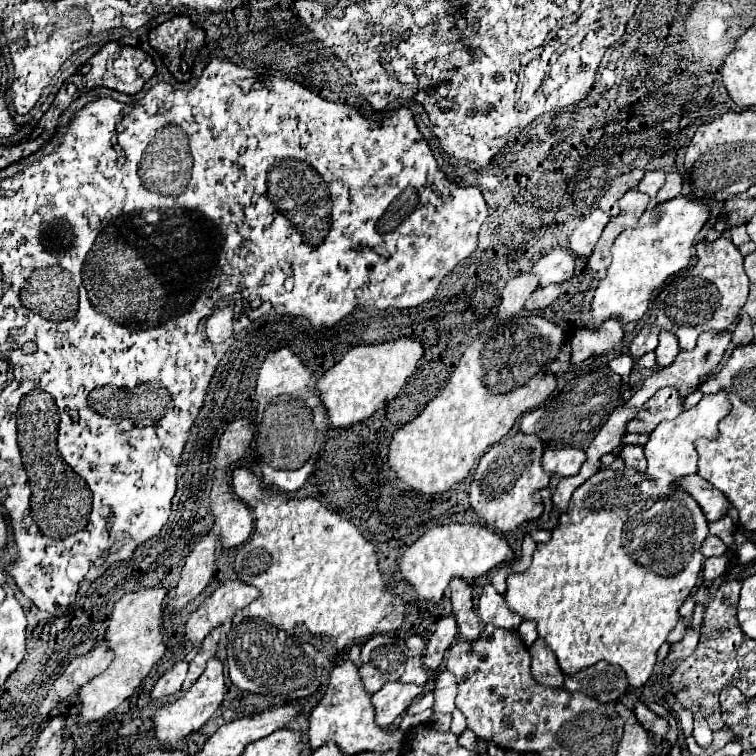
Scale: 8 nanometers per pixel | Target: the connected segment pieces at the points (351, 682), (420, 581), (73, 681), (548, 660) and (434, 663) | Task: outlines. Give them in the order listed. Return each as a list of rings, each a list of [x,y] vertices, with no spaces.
[[[343,661],[341,665],[337,665],[331,671],[325,695],[321,697],[321,701],[309,715],[307,743],[311,745],[311,749],[317,749],[323,743],[333,741],[345,755],[357,755],[361,751],[385,753],[389,749],[399,749],[403,733],[399,729],[387,731],[387,729],[377,727],[373,721],[373,715],[375,713],[373,713],[373,705],[371,705],[371,695],[359,683],[357,667],[351,661]]]
[[[441,525],[423,533],[401,557],[401,577],[411,583],[423,601],[439,603],[453,577],[473,581],[503,561],[511,561],[513,551],[503,535],[487,529],[485,525]]]
[[[97,643],[95,649],[77,657],[73,663],[69,663],[65,667],[61,677],[55,681],[57,697],[61,697],[61,701],[65,701],[65,699],[71,699],[73,695],[77,695],[77,691],[85,683],[89,683],[93,677],[97,677],[101,671],[107,669],[111,659],[113,659],[113,653],[105,647],[105,643]]]
[[[537,639],[529,647],[529,653],[531,653],[531,675],[533,675],[533,679],[543,687],[561,689],[565,675],[563,675],[563,671],[559,671],[557,659],[551,653],[551,649],[541,639]]]
[[[447,615],[437,623],[437,629],[427,643],[427,651],[425,651],[425,657],[423,657],[425,667],[431,669],[431,671],[437,671],[443,657],[445,657],[445,651],[455,643],[455,639],[457,639],[455,617]]]

